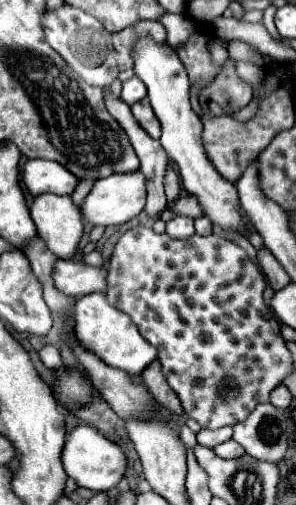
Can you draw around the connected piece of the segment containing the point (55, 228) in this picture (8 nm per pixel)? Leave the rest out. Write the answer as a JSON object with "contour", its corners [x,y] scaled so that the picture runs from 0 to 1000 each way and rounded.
{"contour":[[[135,384],[101,408],[128,467],[189,507],[236,515],[277,471],[277,432],[236,388]]]}

